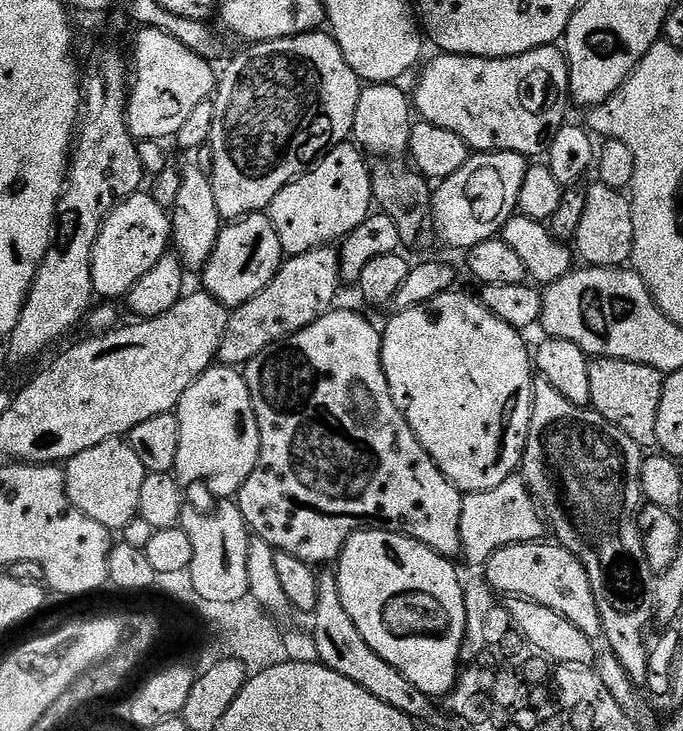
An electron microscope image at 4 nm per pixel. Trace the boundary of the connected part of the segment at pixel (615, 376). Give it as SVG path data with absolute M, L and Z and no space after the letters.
M601 356L589 359L588 369L590 370L591 407L594 411L602 414L606 422L618 426L622 434L634 438L634 442L642 450L655 449L658 406L662 402L665 373L638 362L626 362L618 358L602 358Z

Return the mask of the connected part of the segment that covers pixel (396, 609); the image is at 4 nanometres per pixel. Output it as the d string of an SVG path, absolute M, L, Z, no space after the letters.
M361 530L353 532L345 542L334 568L342 605L362 638L366 638L366 646L370 646L378 658L386 658L386 662L390 662L398 674L410 678L418 690L433 698L447 697L456 685L460 651L464 648L466 634L462 576L456 573L452 564L455 563L449 557L439 556L433 548L403 536L398 531Z

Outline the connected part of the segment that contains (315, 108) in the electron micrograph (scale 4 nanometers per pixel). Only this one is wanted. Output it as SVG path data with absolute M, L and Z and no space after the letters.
M324 30L307 32L297 36L284 36L281 40L267 40L261 44L248 44L245 49L245 52L238 53L229 62L224 76L222 72L219 77L214 93L214 118L210 141L213 150L213 168L210 173L210 179L214 190L214 203L218 206L218 214L221 221L224 222L239 220L240 217L250 216L253 212L264 212L274 202L274 198L283 190L286 184L307 172L331 148L345 143L352 134L354 110L358 110L358 98L362 87L360 76L354 74L354 70L350 70L350 62L346 62L338 42Z

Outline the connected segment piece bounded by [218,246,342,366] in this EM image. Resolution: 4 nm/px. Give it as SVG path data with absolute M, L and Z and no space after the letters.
M335 247L315 248L313 252L287 257L263 290L246 303L231 309L226 334L222 334L220 343L219 363L247 366L257 354L266 350L266 346L285 340L290 334L310 326L310 322L319 316L325 316L337 303L336 291L339 288L342 288L340 254Z

